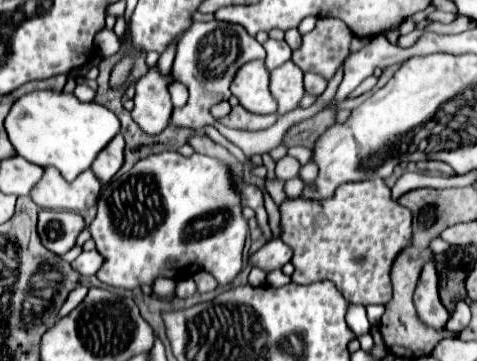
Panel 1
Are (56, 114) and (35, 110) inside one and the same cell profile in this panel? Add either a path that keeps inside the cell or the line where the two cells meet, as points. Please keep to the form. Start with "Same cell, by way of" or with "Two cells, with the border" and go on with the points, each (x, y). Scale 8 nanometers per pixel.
Same cell, by way of (46, 113)

